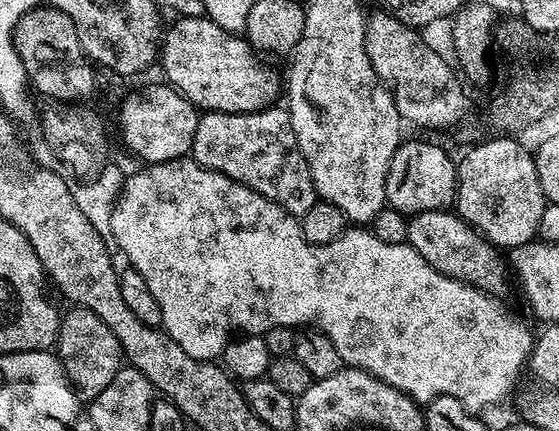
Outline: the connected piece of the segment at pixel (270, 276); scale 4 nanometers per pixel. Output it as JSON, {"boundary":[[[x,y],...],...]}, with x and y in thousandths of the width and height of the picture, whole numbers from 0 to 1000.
{"boundary":[[[342,367],[252,385],[247,399],[234,401],[231,411],[225,406],[216,441],[209,448],[209,466],[199,483],[195,548],[206,575],[209,564],[211,580],[231,601],[229,619],[256,636],[277,701],[284,701],[286,759],[295,777],[304,780],[324,805],[327,821],[342,821],[342,831],[386,838],[395,814],[408,803],[411,787],[426,775],[465,780],[487,761],[564,761],[569,770],[585,775],[585,784],[592,784],[599,812],[606,812],[612,847],[640,854],[692,886],[692,896],[707,896],[755,942],[787,919],[812,919],[821,923],[821,933],[828,933],[837,956],[860,961],[866,958],[866,947],[893,935],[923,896],[925,870],[930,868],[932,854],[936,863],[945,847],[946,826],[953,817],[955,763],[946,763],[928,735],[911,733],[894,694],[873,687],[869,677],[859,677],[855,668],[832,659],[826,650],[794,640],[791,631],[757,608],[757,599],[742,589],[742,580],[730,561],[678,561],[678,552],[671,552],[665,534],[655,534],[646,524],[624,524],[612,548],[599,552],[599,561],[558,566],[549,561],[549,552],[542,552],[537,508],[506,487],[506,478],[470,459],[462,445],[451,445],[447,436],[406,413],[397,399],[385,399],[376,390],[365,390],[361,381],[351,381]]]}

